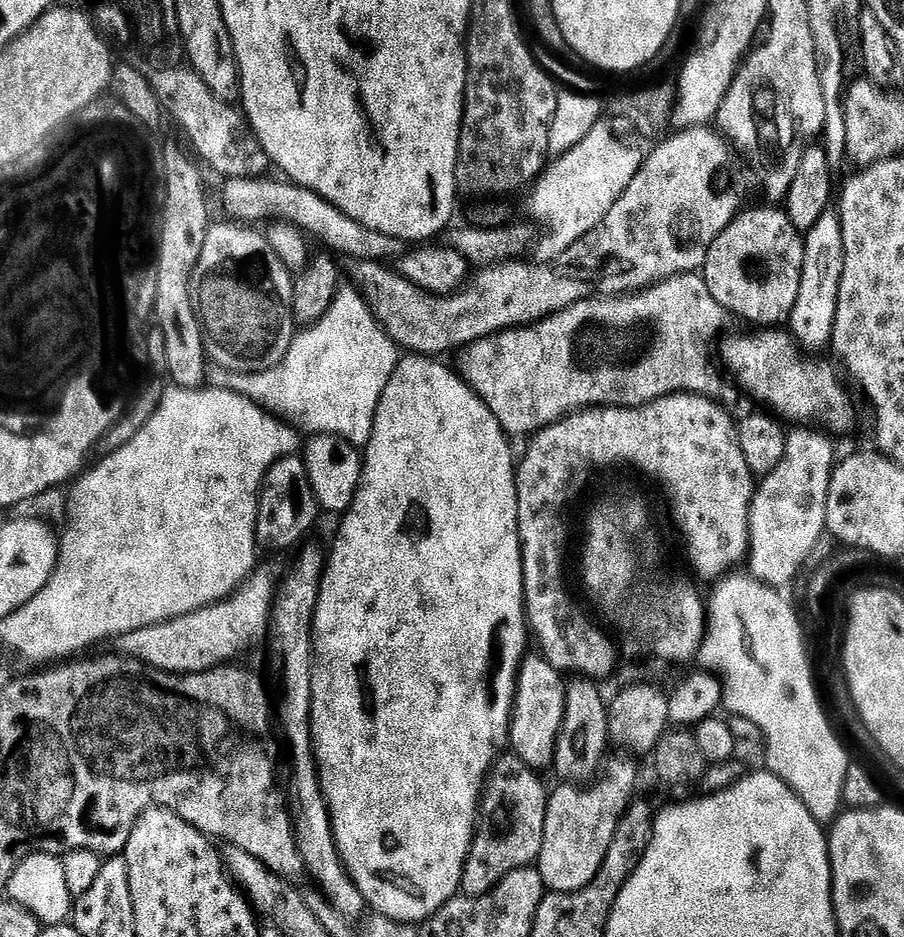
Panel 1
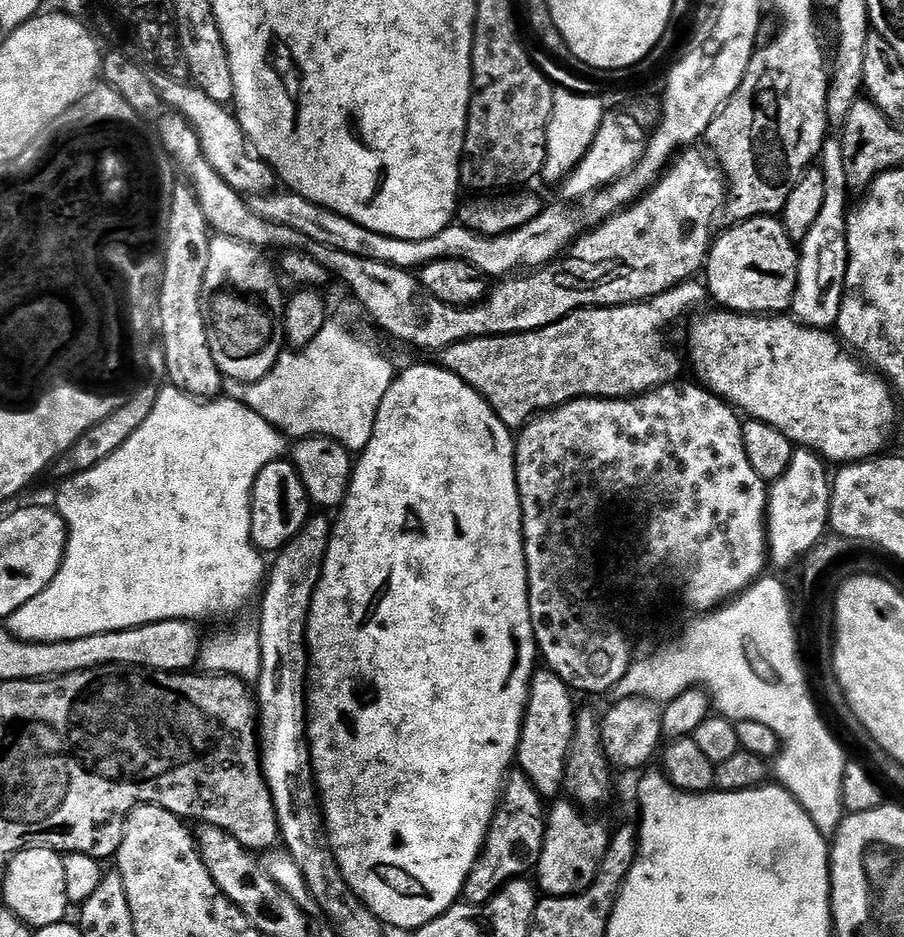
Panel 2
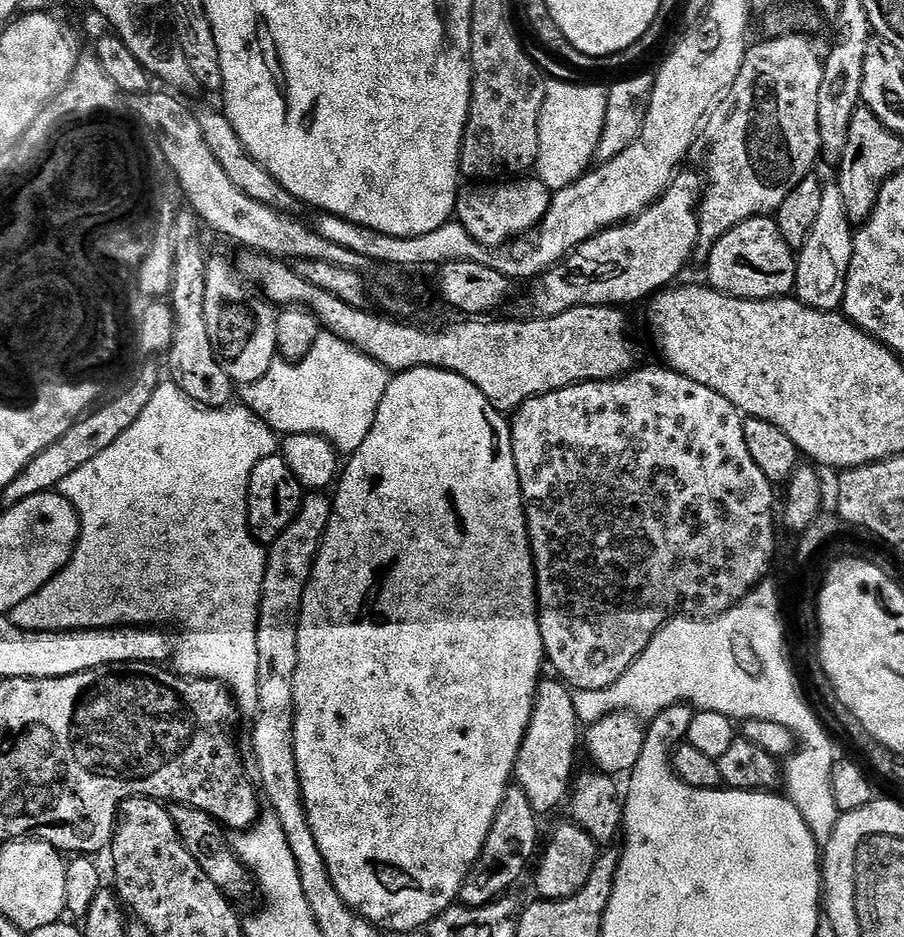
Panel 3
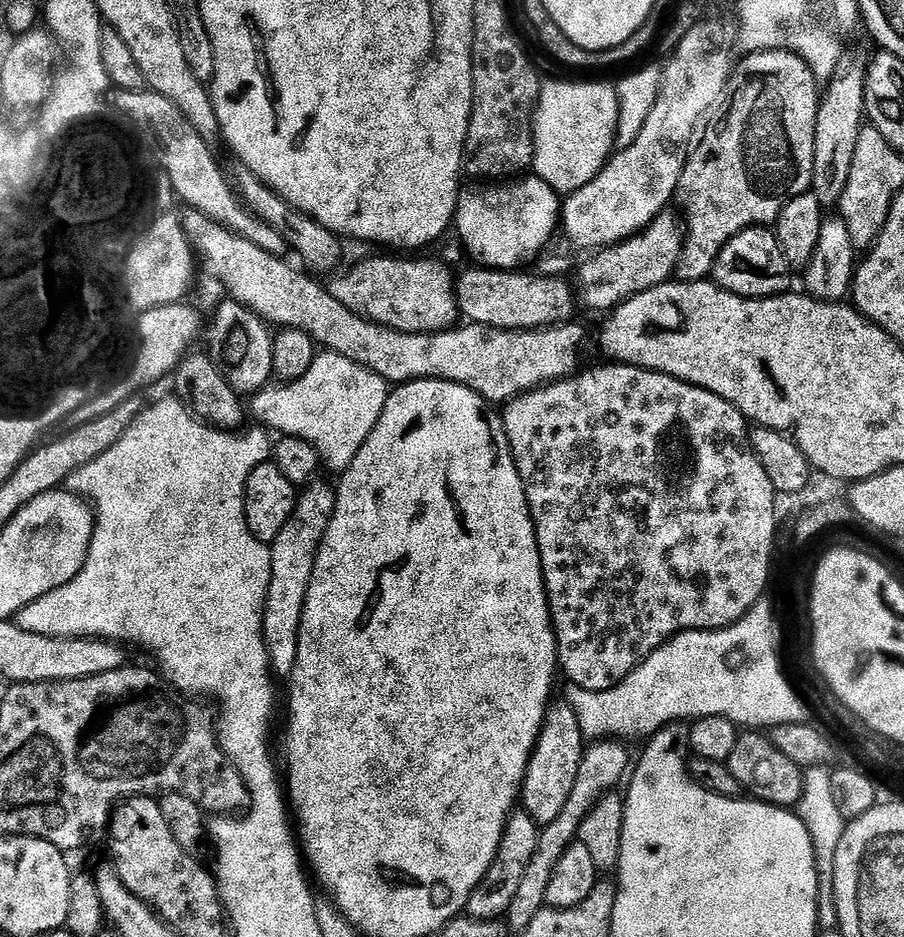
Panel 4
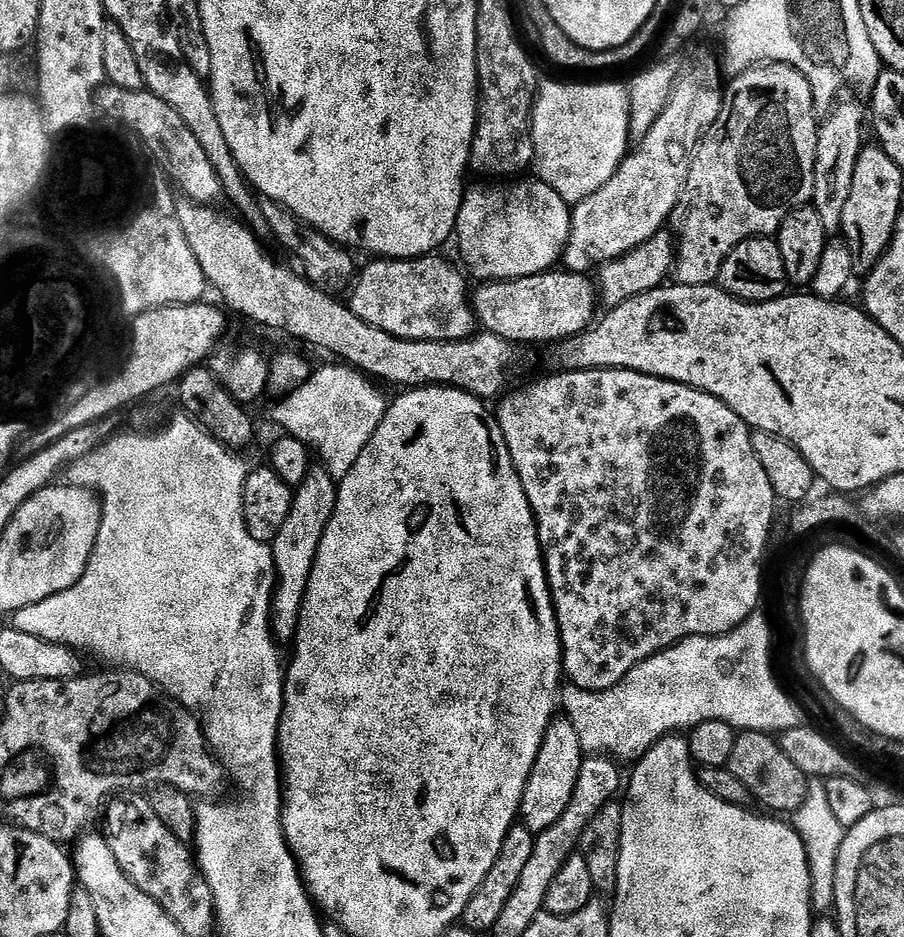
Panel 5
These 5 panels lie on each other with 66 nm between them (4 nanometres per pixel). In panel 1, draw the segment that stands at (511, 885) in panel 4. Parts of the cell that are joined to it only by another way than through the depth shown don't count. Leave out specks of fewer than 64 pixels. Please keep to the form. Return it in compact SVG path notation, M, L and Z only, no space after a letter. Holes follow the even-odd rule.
M504 754L497 759L480 797L476 835L464 862L460 892L481 896L490 891L506 874L535 865L542 850L542 830L546 830L549 789L540 781L541 773L528 768L516 756Z

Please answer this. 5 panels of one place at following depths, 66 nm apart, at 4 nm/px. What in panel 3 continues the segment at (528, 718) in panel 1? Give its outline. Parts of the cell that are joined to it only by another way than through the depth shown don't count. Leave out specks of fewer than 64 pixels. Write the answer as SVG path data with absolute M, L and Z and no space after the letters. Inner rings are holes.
M559 678L551 679L541 679L536 691L530 726L518 750L514 773L515 783L530 798L530 806L534 806L537 814L552 812L563 800L565 803L569 799L577 771L576 747L582 744L582 724L580 728L573 689Z

